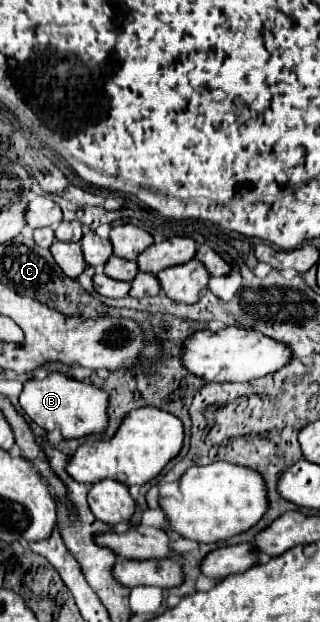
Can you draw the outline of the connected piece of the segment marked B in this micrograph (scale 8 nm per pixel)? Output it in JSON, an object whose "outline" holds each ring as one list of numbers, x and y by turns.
{"outline":[[51,372,43,380,27,380,19,396,23,412,45,432,59,430,65,440,77,440,93,434,103,434,109,424,109,394,93,384,79,382,61,372]]}

